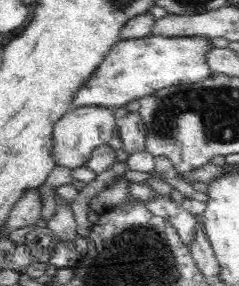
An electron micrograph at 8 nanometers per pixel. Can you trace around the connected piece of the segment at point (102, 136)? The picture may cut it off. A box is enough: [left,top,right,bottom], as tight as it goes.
[52,107,116,169]

